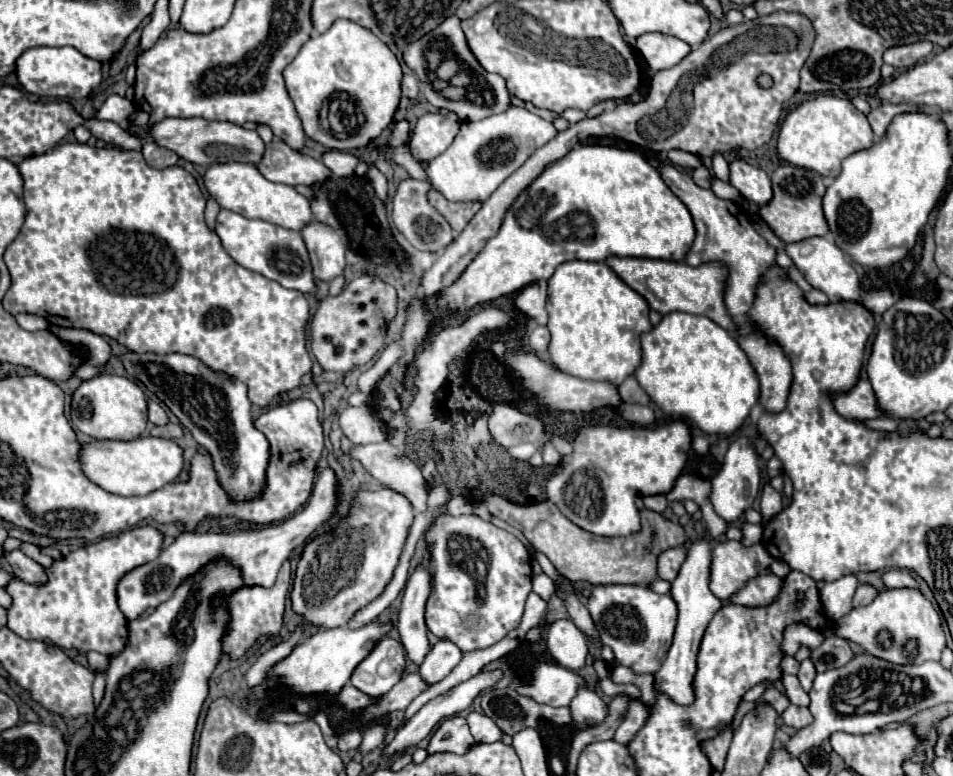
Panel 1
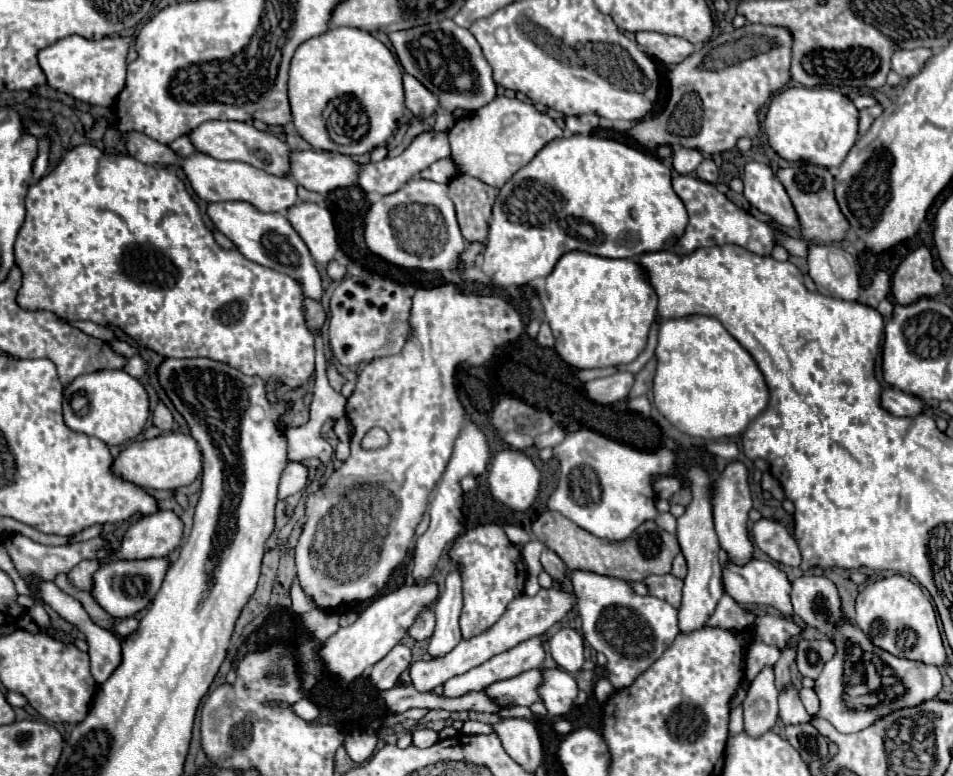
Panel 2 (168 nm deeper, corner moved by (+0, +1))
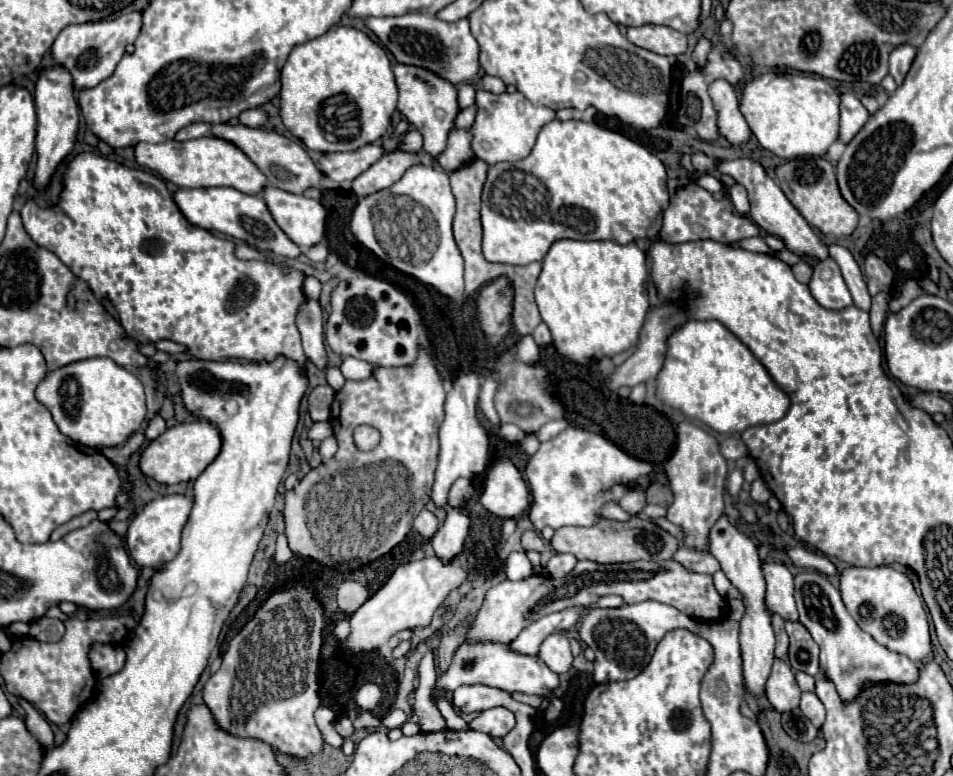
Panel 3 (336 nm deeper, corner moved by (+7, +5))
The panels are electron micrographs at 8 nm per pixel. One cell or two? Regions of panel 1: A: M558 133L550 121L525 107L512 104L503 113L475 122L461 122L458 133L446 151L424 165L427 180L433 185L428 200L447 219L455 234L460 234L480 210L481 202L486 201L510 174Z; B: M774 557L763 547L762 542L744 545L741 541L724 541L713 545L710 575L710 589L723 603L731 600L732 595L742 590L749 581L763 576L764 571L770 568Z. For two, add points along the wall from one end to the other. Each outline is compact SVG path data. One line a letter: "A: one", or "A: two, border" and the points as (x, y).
A: two, border (433, 190), (438, 190), (450, 200), (477, 199), (480, 202)
B: one

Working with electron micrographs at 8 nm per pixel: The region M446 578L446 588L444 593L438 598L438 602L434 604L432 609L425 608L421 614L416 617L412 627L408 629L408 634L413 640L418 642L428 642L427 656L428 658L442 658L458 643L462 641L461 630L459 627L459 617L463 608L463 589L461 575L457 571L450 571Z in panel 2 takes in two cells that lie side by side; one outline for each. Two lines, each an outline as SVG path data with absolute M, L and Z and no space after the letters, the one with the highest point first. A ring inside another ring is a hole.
M450 571L446 578L444 593L432 608L436 623L427 648L428 658L442 658L462 641L459 617L463 608L463 589L461 575Z
M425 608L421 614L416 617L412 627L408 629L408 634L413 640L418 642L428 641L434 633L436 623L435 613L432 609Z

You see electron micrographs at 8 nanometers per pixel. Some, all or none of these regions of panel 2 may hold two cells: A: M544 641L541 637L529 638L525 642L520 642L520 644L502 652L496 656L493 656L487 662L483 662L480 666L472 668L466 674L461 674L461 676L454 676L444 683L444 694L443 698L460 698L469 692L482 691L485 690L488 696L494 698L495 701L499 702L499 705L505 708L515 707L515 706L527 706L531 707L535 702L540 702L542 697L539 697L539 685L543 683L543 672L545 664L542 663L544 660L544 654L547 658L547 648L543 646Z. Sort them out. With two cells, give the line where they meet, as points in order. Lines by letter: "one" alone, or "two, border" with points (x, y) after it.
A: two, border (541, 668), (527, 669), (512, 677), (494, 681), (484, 689)

